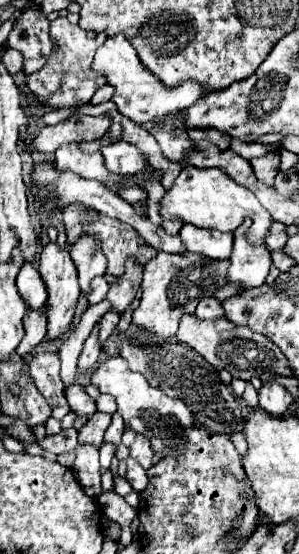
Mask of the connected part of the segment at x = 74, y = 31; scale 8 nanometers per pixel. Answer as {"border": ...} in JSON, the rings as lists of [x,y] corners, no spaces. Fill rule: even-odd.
{"border":[[[67,19],[51,21],[49,33],[55,43],[55,49],[49,55],[45,67],[27,77],[27,87],[39,101],[49,107],[79,107],[87,103],[101,85],[105,85],[105,77],[91,69],[91,61],[95,57],[95,49],[103,45],[103,41],[107,41],[107,35],[85,31],[79,25],[71,25]]]}

